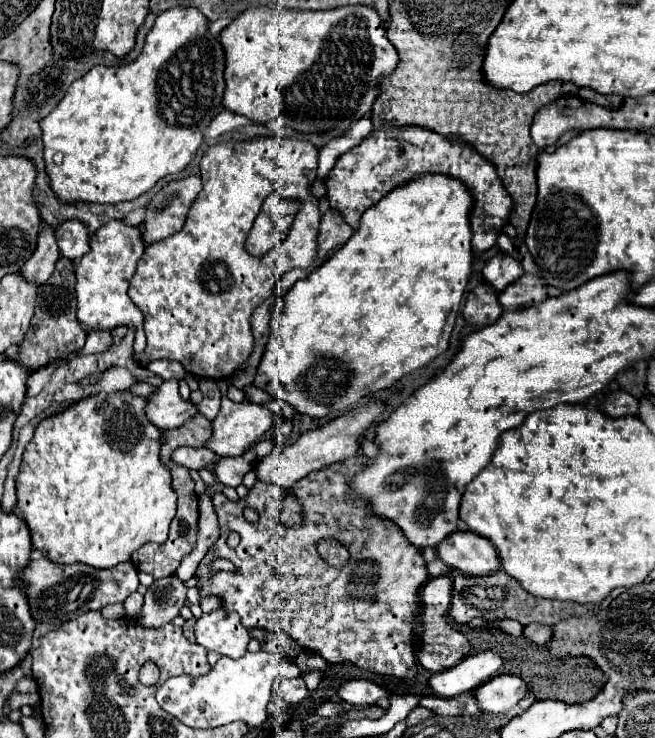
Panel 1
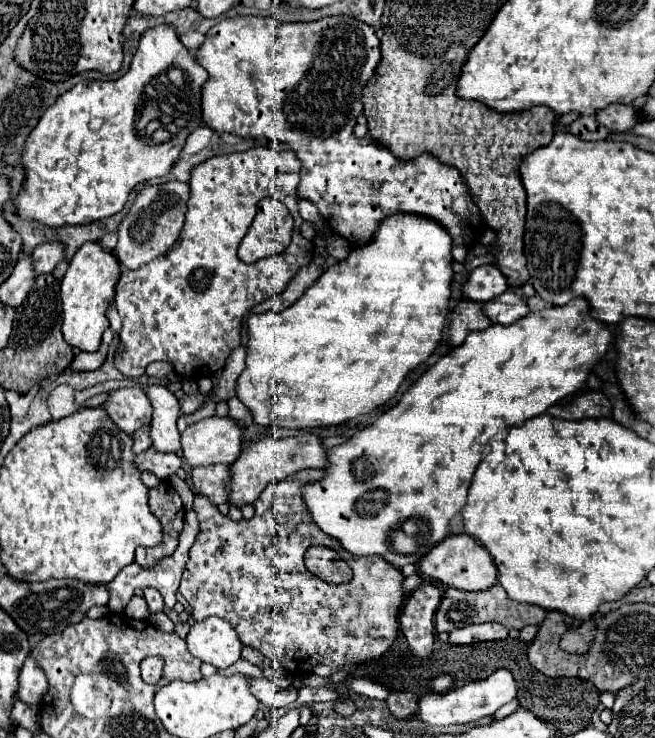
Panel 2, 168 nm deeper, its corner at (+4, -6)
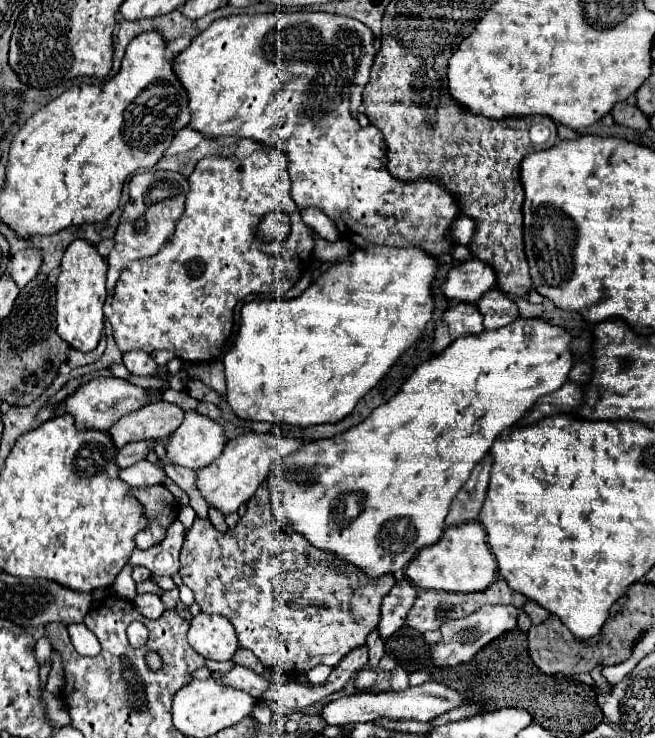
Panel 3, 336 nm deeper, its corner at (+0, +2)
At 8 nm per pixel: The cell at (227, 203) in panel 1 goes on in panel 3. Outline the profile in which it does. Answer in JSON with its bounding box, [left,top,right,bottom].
[109,147,315,361]

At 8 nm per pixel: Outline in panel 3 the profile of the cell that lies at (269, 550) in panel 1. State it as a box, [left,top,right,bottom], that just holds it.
[181,481,395,673]

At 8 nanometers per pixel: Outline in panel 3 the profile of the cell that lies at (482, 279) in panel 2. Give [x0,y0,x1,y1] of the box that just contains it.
[441,259,495,303]

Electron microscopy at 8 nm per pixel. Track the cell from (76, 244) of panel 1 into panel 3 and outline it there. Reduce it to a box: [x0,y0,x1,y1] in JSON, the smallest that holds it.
[7,249,41,289]

